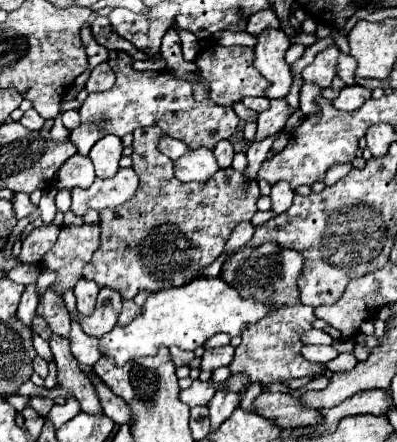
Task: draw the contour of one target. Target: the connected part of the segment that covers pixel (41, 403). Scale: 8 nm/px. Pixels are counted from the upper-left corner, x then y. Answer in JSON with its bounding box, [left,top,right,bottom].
[30,397,54,415]

